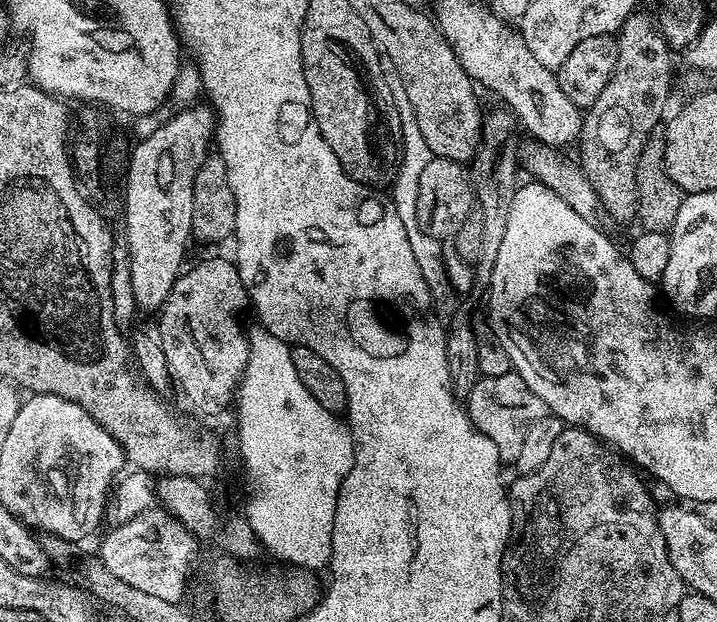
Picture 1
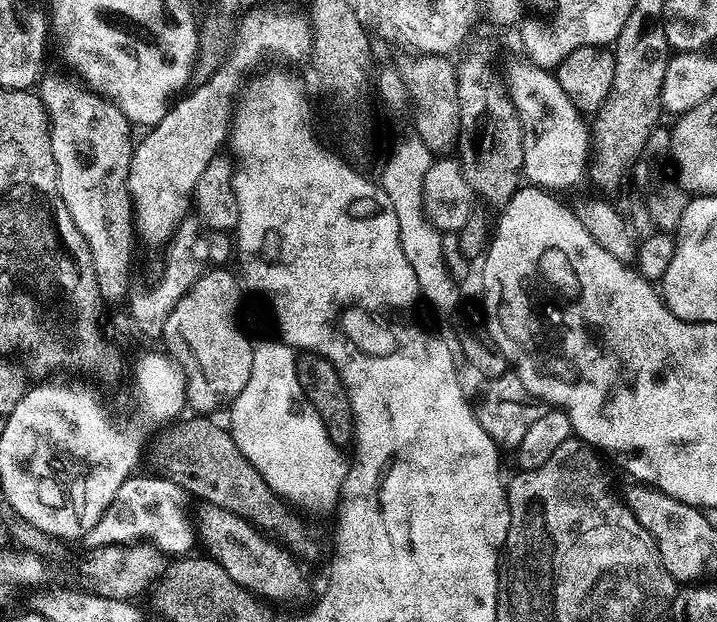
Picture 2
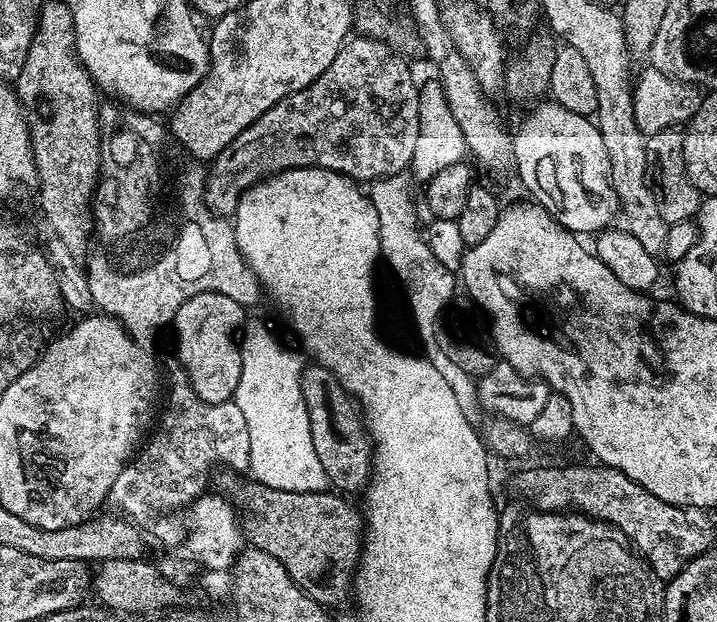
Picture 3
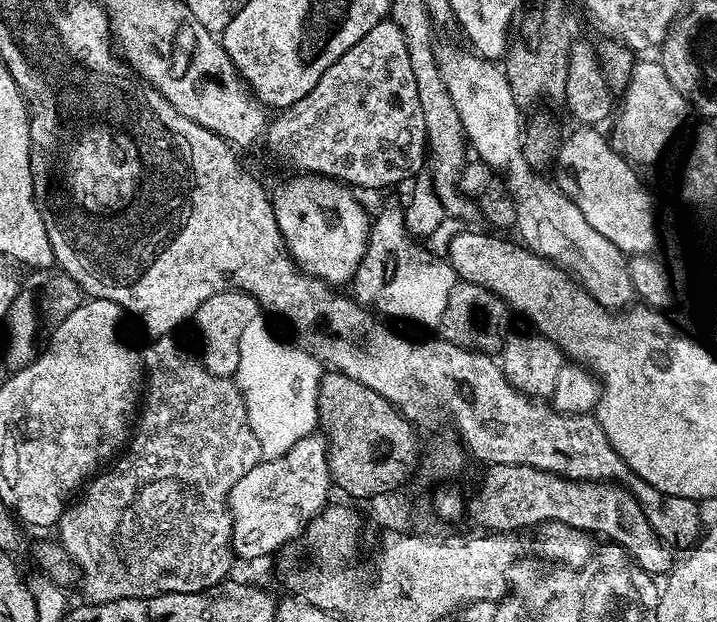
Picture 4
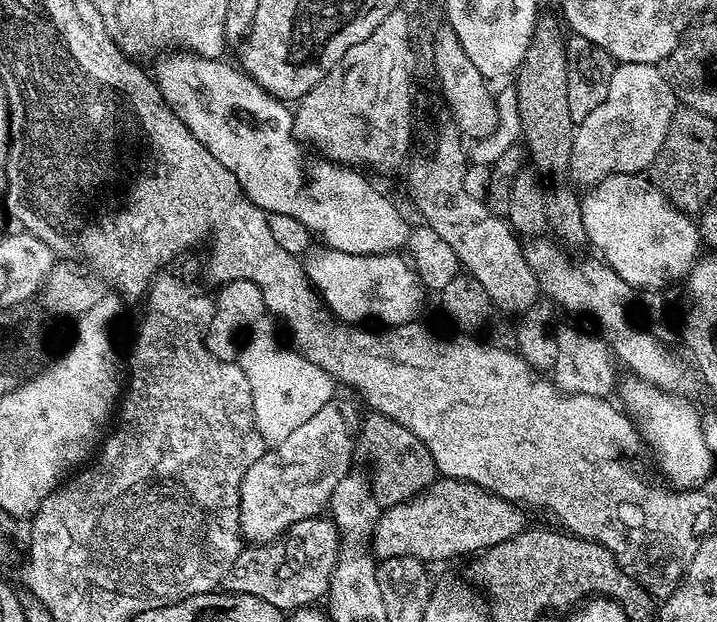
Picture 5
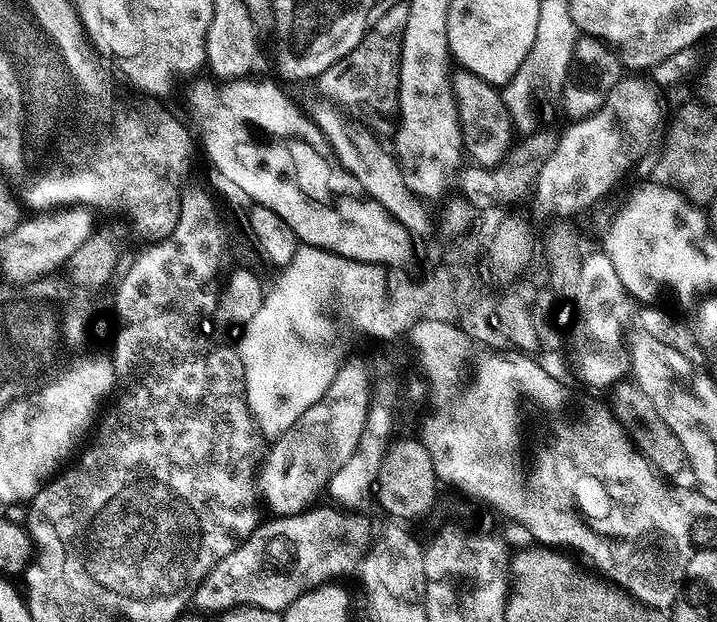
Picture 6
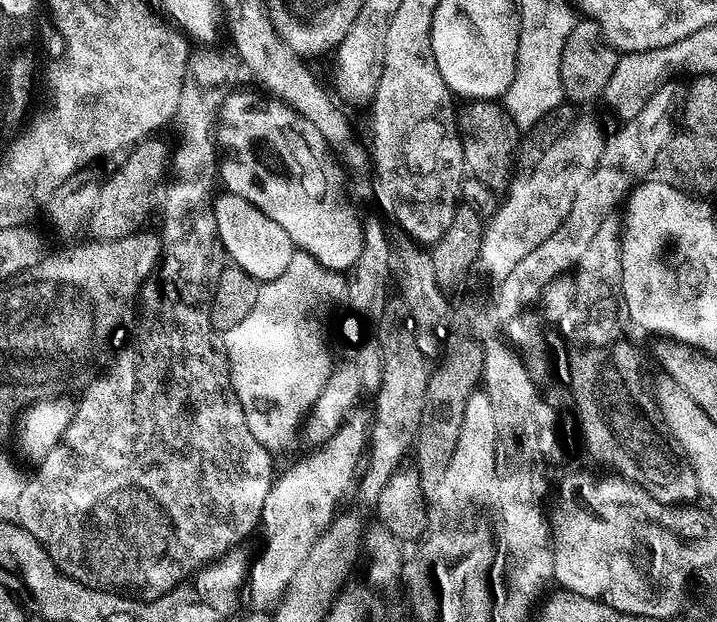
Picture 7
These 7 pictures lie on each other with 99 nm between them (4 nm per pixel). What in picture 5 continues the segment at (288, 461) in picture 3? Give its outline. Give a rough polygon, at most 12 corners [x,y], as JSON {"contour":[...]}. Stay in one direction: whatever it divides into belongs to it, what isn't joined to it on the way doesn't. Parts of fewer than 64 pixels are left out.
{"contour":[[251,329],[238,363],[265,445],[332,400],[326,370]]}

